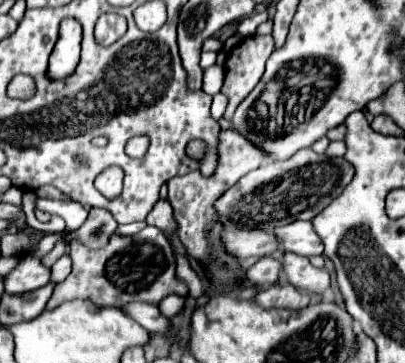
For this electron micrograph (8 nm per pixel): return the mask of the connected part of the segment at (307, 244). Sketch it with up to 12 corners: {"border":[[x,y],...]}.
{"border":[[290,222],[278,232],[284,250],[320,256],[312,222]]}

